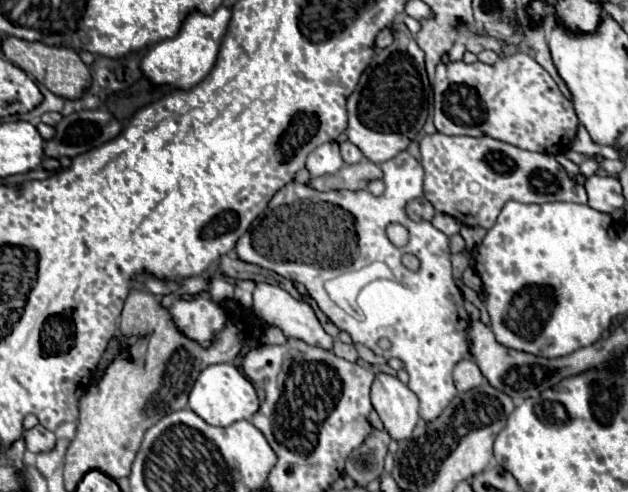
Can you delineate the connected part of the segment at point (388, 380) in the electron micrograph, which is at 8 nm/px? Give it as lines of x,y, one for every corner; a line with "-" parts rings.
378,372
370,390
372,406
394,440
410,438
418,418
418,398
396,376

